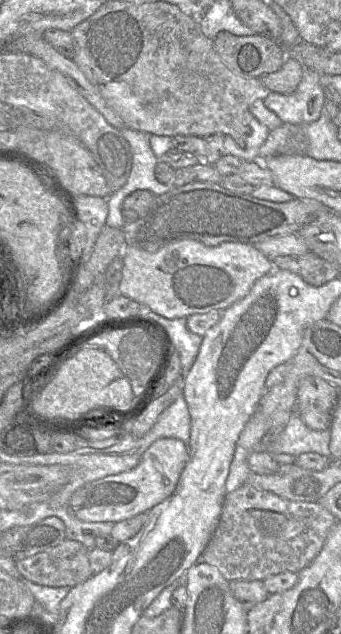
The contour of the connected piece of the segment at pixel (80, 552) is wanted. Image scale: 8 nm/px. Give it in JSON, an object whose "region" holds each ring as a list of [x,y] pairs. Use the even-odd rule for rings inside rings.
{"region":[[[64,539],[57,546],[16,562],[20,574],[42,586],[74,587],[93,576],[89,549],[78,541]]]}

